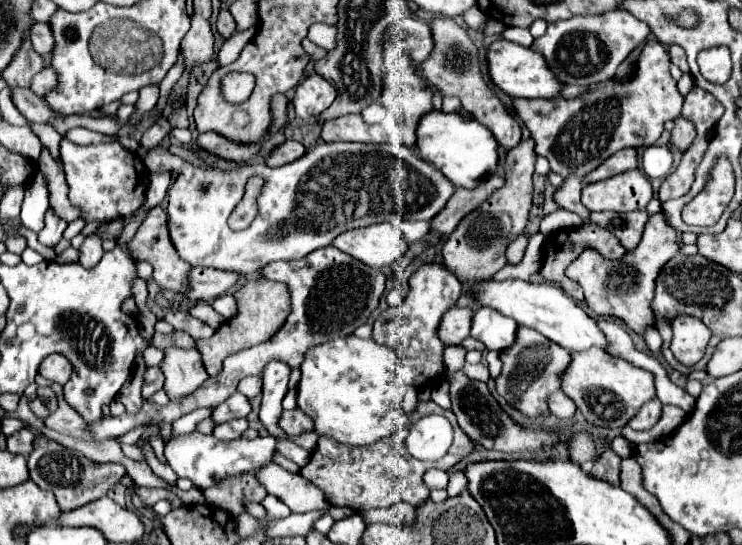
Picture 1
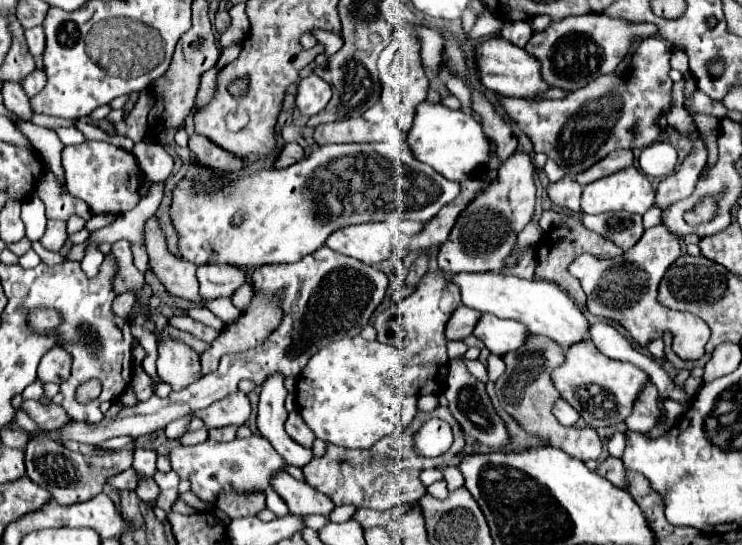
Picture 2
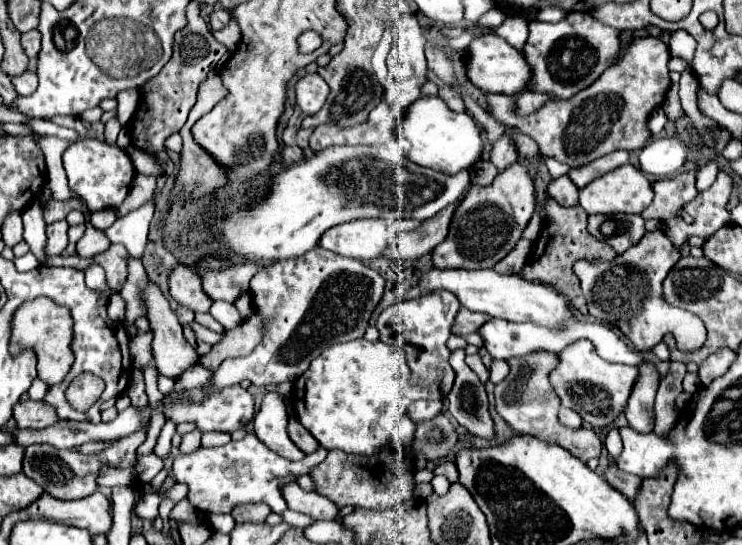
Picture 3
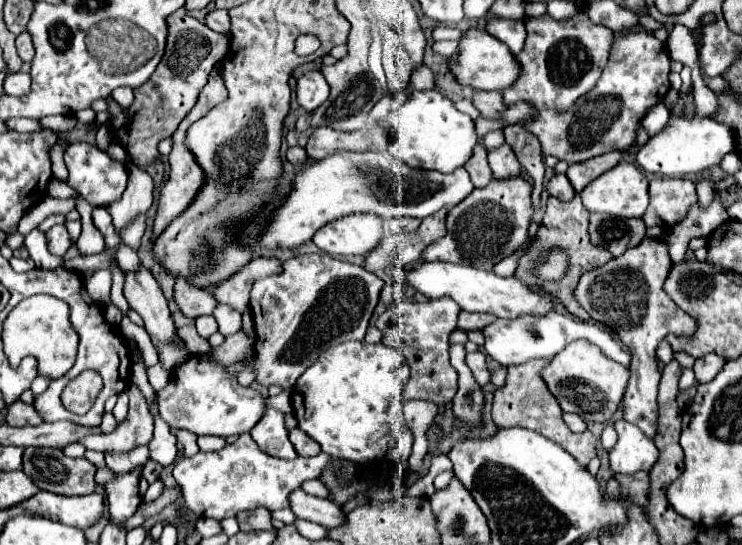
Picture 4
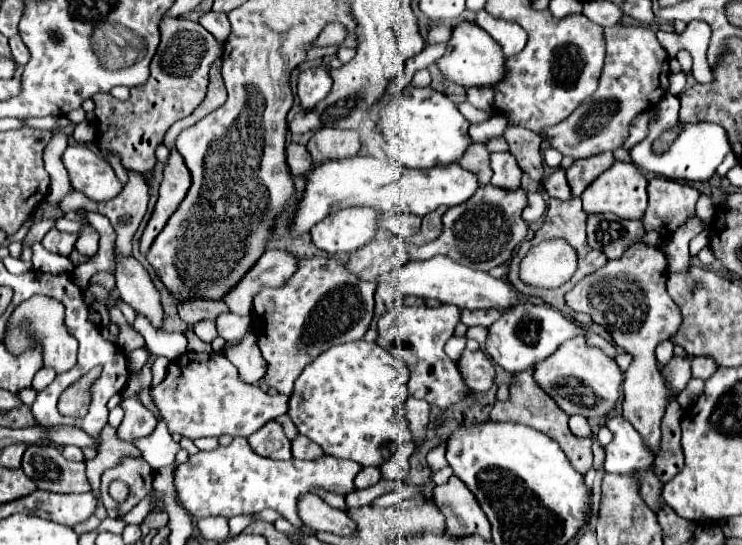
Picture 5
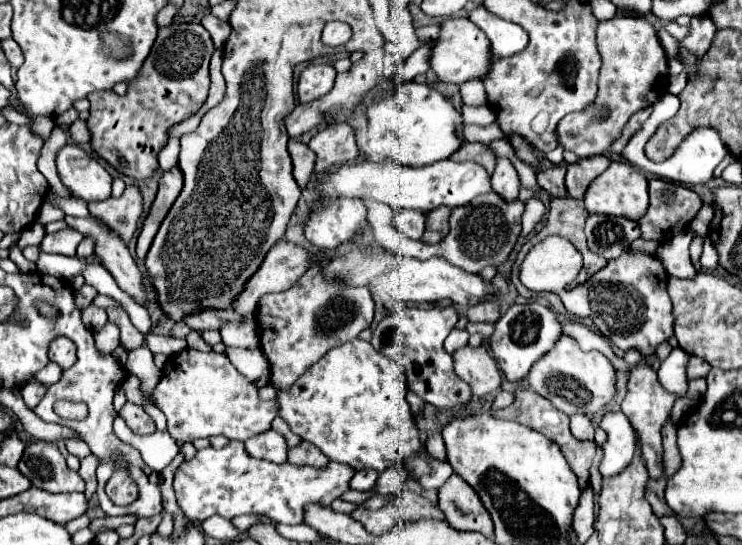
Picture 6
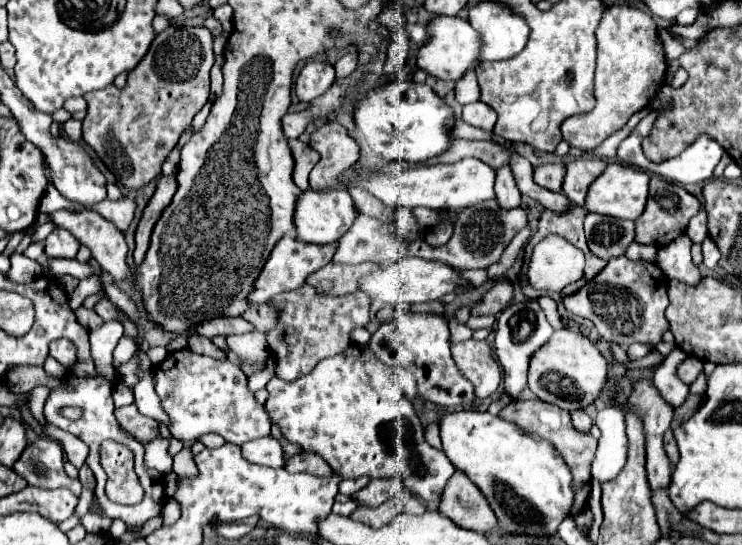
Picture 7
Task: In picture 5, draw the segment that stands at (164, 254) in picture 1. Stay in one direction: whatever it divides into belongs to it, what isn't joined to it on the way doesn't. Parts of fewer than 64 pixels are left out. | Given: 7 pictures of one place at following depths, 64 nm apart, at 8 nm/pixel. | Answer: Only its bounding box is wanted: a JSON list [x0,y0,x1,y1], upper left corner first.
[178,300,230,326]

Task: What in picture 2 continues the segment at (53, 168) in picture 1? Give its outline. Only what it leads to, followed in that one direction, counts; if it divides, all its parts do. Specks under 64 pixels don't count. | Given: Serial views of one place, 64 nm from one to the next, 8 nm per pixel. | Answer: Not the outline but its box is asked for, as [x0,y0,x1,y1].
[36,172,92,220]

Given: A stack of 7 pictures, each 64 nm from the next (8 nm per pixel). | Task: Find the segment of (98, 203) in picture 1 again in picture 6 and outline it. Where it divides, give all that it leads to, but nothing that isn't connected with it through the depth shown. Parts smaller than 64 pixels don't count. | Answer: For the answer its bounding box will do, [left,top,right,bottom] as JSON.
[56,144,112,202]

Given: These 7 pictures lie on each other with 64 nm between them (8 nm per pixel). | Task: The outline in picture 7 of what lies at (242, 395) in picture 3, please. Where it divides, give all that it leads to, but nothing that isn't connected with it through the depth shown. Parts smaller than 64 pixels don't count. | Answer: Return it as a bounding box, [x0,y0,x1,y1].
[154,348,272,446]

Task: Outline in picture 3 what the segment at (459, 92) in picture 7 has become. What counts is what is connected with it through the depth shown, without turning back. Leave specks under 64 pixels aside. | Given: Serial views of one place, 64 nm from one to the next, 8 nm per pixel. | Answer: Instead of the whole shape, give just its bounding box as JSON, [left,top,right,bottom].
[486,36,670,168]

